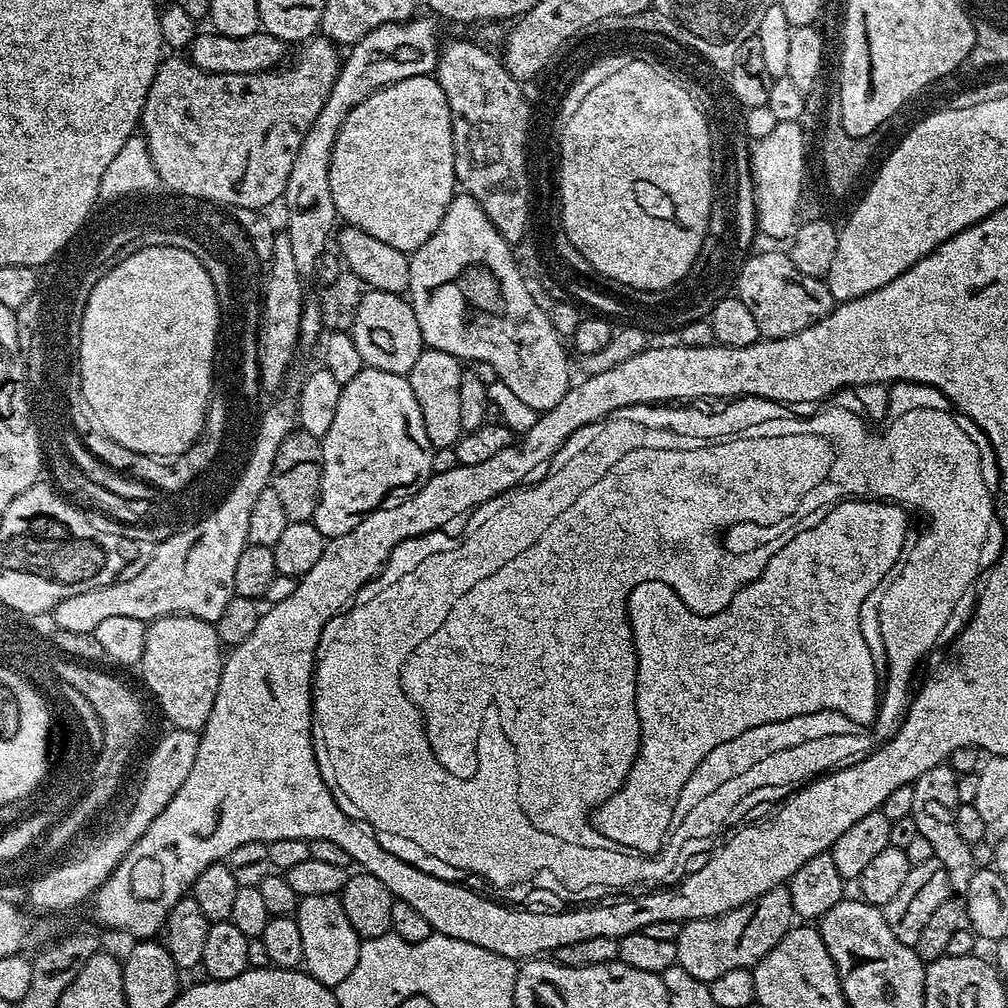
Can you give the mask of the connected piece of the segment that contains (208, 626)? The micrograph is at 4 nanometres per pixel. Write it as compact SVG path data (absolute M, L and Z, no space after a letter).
M163 616L147 625L144 656L138 665L172 728L199 733L214 710L225 657L215 623L193 616Z

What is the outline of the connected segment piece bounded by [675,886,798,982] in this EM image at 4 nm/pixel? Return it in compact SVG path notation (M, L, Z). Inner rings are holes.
M781 886L762 893L758 898L754 898L748 904L743 904L737 908L731 908L726 914L721 916L711 916L701 920L687 921L681 927L676 939L676 963L686 970L686 974L694 974L694 978L711 982L714 978L722 978L730 970L742 970L743 968L755 968L757 962L766 958L778 942L782 942L784 935L797 923L798 917L795 912L794 903L787 887Z

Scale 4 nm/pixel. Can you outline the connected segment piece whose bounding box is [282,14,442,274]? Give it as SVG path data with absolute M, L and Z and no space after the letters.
M420 14L401 24L378 26L378 30L370 30L366 38L347 49L338 78L330 90L330 98L326 98L318 118L314 118L310 130L306 130L302 146L298 146L298 158L294 158L294 166L290 166L290 178L286 178L282 197L282 204L288 207L286 235L290 238L290 246L294 246L294 262L298 262L298 270L302 274L317 271L317 265L329 247L328 239L331 236L333 239L338 224L334 194L330 194L330 158L334 154L334 142L338 138L338 130L342 130L342 122L346 122L350 110L370 98L370 94L406 78L435 73L436 59L440 57L442 47L440 28L435 22L431 15Z

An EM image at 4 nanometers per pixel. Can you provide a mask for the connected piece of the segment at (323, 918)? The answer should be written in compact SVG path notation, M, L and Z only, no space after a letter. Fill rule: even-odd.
M339 895L305 896L297 903L294 915L302 934L303 971L326 987L335 989L336 984L347 978L350 970L354 970L362 943L362 937L356 933L354 926L350 926L350 918L346 918Z

